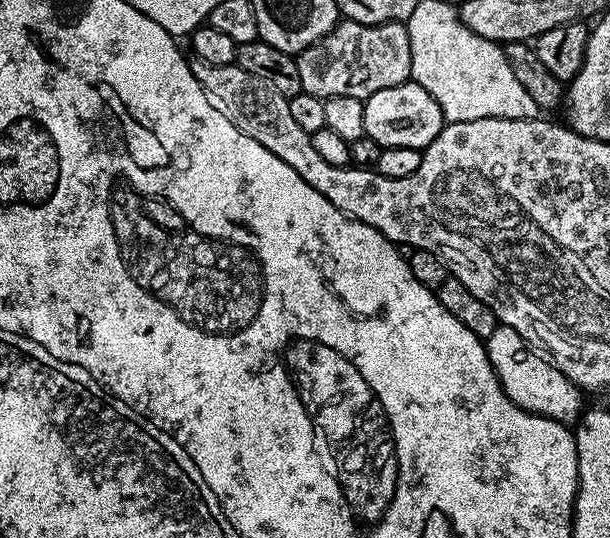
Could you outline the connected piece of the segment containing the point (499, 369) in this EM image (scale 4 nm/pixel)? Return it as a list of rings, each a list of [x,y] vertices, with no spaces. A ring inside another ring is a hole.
[[[500,324],[494,334],[490,334],[486,347],[502,390],[519,408],[569,426],[575,425],[580,419],[586,408],[586,403],[580,397],[583,396],[581,389],[570,382],[570,378],[566,378],[562,370],[558,370],[535,348],[530,347],[518,334],[518,330],[510,330],[510,326]]]

